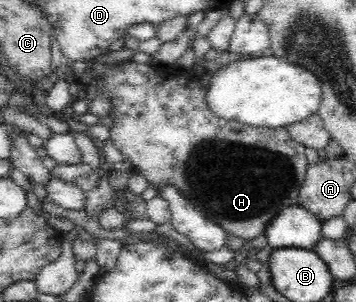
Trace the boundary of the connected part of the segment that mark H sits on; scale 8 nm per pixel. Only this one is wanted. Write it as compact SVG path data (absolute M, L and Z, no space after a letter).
M124 60L113 63L116 71L108 77L101 78L103 85L98 88L101 92L98 94L106 94L111 101L111 119L112 123L109 127L110 136L115 147L121 151L124 159L130 161L130 165L138 169L138 172L144 179L144 185L154 189L172 185L178 189L178 192L189 202L195 206L207 219L227 230L231 236L241 237L246 240L252 240L254 237L264 233L267 223L281 211L281 209L289 206L297 206L299 203L299 191L305 179L305 173L308 168L307 158L305 157L305 146L295 141L288 132L286 127L275 129L259 129L259 127L251 127L251 125L243 125L239 121L227 121L211 112L211 108L207 106L207 89L201 86L201 77L192 71L175 71L176 67L163 67L163 65L149 65L149 63L135 63L131 60Z

